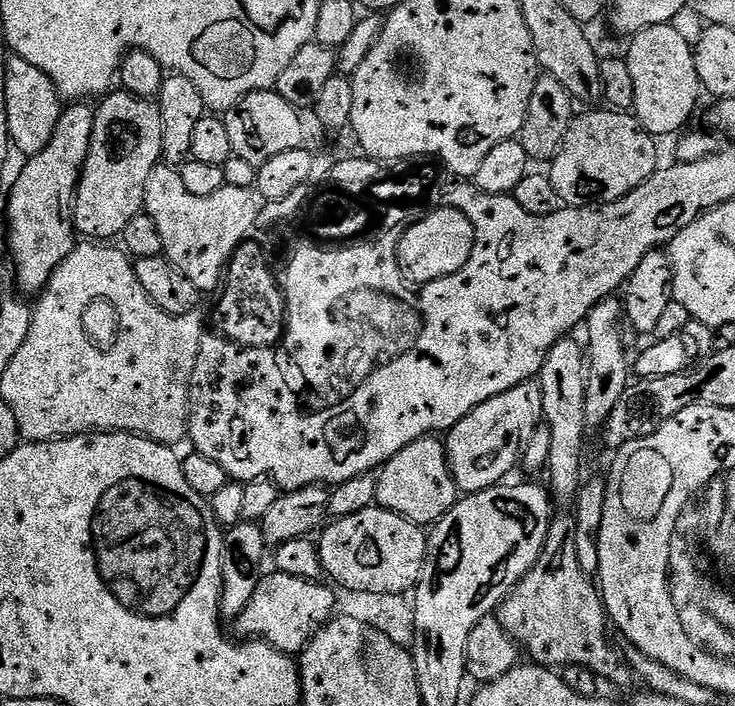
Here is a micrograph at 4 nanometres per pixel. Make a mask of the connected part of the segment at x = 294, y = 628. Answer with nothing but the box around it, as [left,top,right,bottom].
[234,570,337,657]

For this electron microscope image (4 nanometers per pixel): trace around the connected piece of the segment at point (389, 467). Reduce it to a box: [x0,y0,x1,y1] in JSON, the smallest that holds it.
[376,434,458,526]

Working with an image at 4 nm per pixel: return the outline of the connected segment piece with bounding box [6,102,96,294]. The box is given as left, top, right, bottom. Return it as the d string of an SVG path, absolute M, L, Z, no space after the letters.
M69 103L61 111L58 126L46 148L36 156L27 157L23 161L24 169L17 174L16 181L12 184L12 193L8 196L8 229L6 229L6 235L10 260L14 265L19 287L25 293L39 294L43 292L45 286L50 282L54 270L73 250L72 206L76 202L76 186L80 183L80 171L84 168L90 150L90 138L94 130L95 117L96 109L91 103Z

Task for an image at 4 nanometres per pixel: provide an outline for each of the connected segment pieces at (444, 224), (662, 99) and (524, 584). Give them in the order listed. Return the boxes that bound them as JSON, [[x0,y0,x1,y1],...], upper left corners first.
[[397,206,476,288],[626,24,702,138],[494,511,638,688]]

